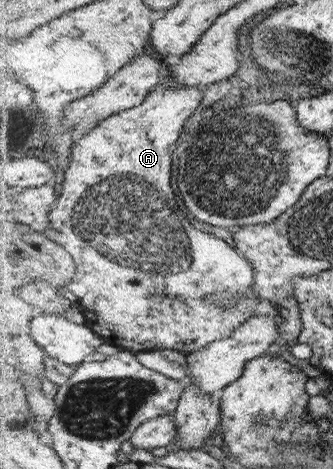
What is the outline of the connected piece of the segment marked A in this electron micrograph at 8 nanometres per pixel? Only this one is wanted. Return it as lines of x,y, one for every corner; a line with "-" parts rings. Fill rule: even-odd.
166,74
154,92
141,105
106,118
101,122
99,127
89,132
83,139
80,139
77,145
75,145
73,163
71,163
69,171
65,171
67,175
65,176
65,182
60,187
59,199
53,211
51,211
51,215
49,215
51,223
49,223
47,231
42,233
44,237
49,237
49,239
53,239
53,241
63,245
73,255
73,259
77,263
77,275
75,275
75,279
64,287
79,297
79,305
83,309
87,320
85,324
99,334
99,336
102,336
107,344
135,353
175,349
184,352
188,356
197,354
199,351
205,350
211,343
231,338
239,327
243,326
252,316
256,315
255,309
259,305
258,297
252,292
254,268
247,261
244,253
240,253
236,248
237,244
234,234
225,227
213,226
194,218
192,213
188,211
184,203
184,197
178,188
179,156
175,154
174,146
184,139
181,131
185,129
187,119
201,107
201,101
205,97
203,89
206,89
206,87
187,87
181,84
174,84
170,80
169,75
-
232,291
246,291
246,296
242,297
240,305
237,308
223,308
219,304
216,304
215,300
208,299
208,297
215,297
216,294
225,293
225,296
229,296

